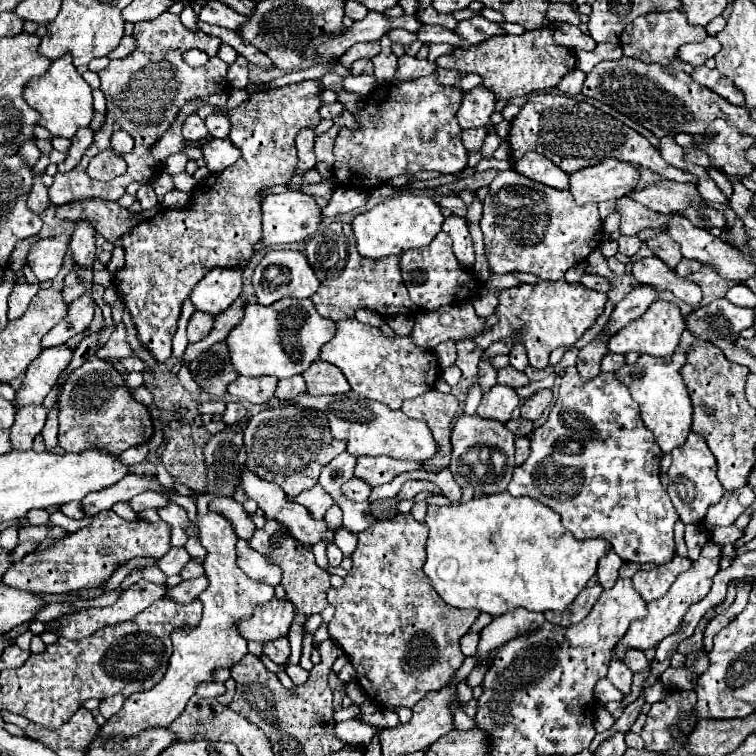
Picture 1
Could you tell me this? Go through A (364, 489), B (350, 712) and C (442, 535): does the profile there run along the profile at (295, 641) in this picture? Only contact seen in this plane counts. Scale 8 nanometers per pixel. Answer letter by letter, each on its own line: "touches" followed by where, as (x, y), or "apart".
A: apart
B: apart
C: apart

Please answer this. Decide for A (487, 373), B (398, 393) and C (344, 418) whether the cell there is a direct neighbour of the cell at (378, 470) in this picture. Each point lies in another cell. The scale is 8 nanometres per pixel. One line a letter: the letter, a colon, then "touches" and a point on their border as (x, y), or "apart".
A: apart
B: apart
C: touches (390, 457)

